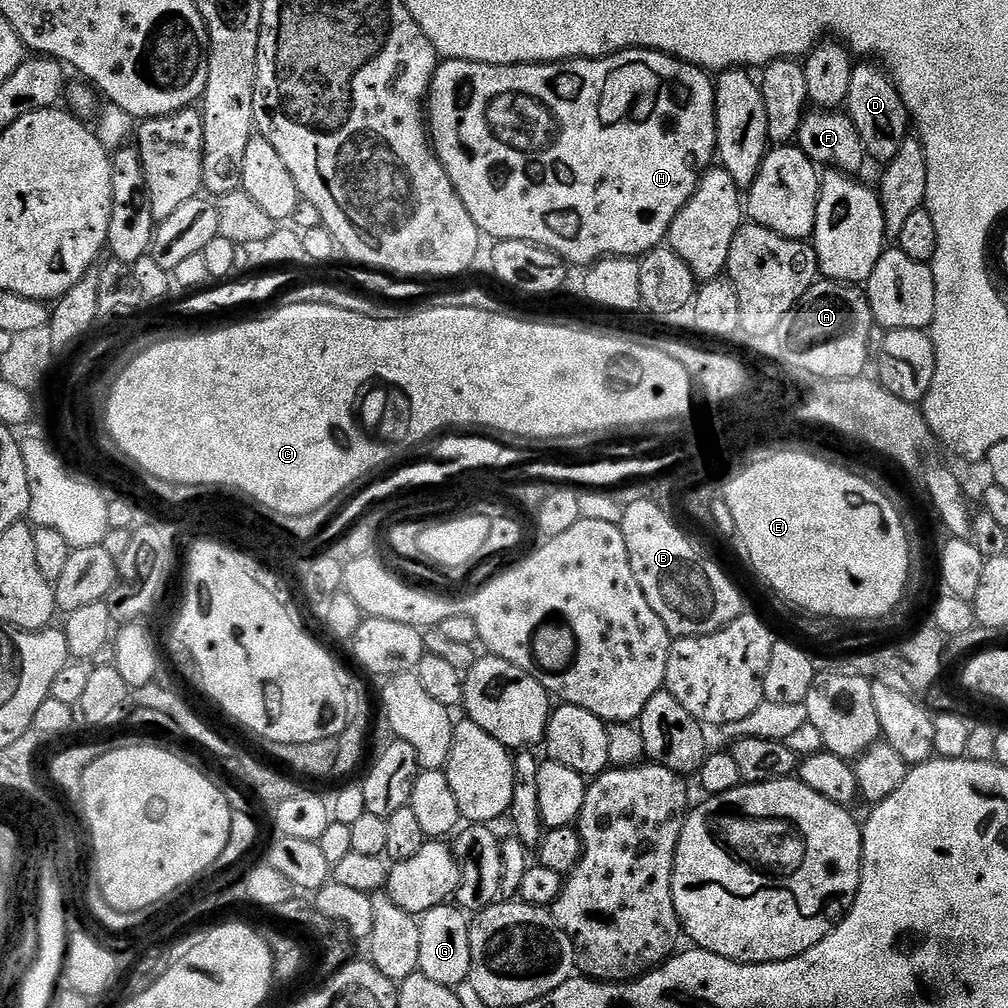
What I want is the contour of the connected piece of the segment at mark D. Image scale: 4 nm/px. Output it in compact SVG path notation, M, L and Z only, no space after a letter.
M860 62L853 67L846 114L858 130L858 138L862 138L865 153L871 159L873 156L874 159L880 160L881 165L890 163L898 154L900 143L909 139L910 117L906 106L892 84L892 77L875 63Z

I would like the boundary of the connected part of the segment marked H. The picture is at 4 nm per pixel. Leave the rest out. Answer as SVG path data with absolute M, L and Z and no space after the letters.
M627 48L624 52L615 52L613 56L602 56L594 60L566 60L555 64L479 64L469 60L445 59L437 63L436 72L432 76L432 84L428 88L426 97L426 127L430 133L430 143L436 153L436 157L442 162L454 190L458 190L458 198L466 206L470 218L481 230L485 237L493 236L493 241L502 240L525 240L531 244L537 244L543 248L549 248L551 252L556 252L569 265L584 264L591 266L605 257L633 257L639 258L644 253L661 247L665 243L670 226L674 218L686 206L686 202L700 184L700 178L708 171L716 156L716 90L714 80L703 68L696 68L692 64L687 64L684 60L678 60L674 56L667 56L665 52L653 52L651 48Z

